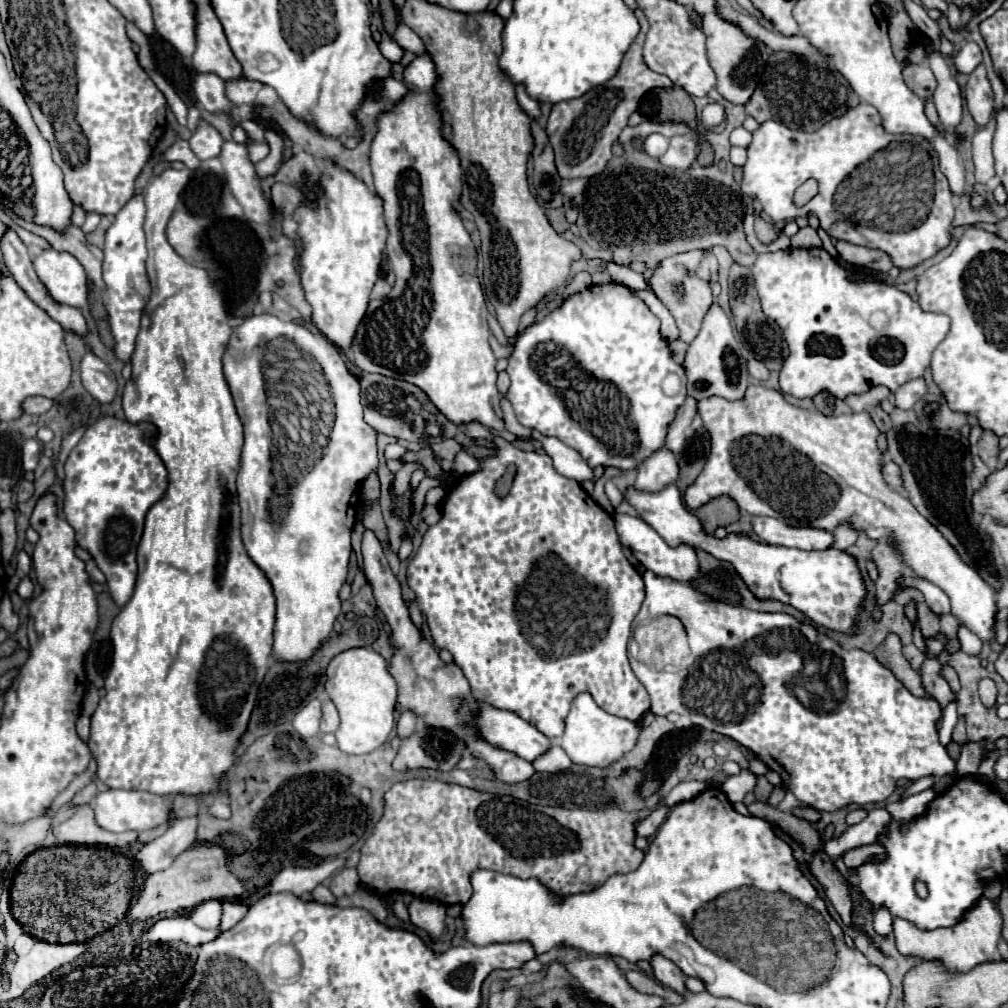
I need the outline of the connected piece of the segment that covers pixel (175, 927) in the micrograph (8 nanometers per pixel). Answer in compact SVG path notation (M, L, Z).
M175 916L175 918L163 918L153 922L145 932L143 940L155 940L155 942L169 942L169 940L183 940L191 946L199 946L203 942L213 940L219 934L219 930L205 930L193 924L189 916Z

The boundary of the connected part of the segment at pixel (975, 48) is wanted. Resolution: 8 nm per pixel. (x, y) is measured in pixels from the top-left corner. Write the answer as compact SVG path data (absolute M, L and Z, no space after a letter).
M967 42L963 48L961 48L961 52L957 54L957 56L953 56L953 64L955 64L955 68L959 70L959 72L965 72L965 74L971 74L979 64L981 64L981 60L983 60L983 56L981 56L981 48L979 48L979 44L977 42Z

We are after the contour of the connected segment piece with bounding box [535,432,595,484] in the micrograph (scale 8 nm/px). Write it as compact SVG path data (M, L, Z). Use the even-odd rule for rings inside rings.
M535 432L535 440L539 440L543 444L543 450L551 456L553 466L557 468L557 472L561 472L563 476L577 480L579 484L585 480L593 480L593 470L589 468L589 464L583 460L583 456L579 452L575 452L573 448L565 446L561 440L557 438L547 438L539 432Z

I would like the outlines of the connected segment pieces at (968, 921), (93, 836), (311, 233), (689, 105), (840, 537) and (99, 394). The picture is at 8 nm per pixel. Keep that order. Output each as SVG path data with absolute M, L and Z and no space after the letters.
M981 896L965 914L963 918L949 928L935 928L935 930L919 930L913 922L905 918L893 918L893 932L897 940L897 948L905 956L915 956L921 960L941 958L949 970L965 972L973 966L999 958L997 942L1001 936L1001 914L993 900Z
M89 804L79 806L69 820L53 826L53 834L57 838L57 844L99 844L109 848L125 848L127 844L133 844L137 840L137 832L129 832L129 836L119 836L101 828L95 822L95 814Z
M325 160L323 164L321 188L325 196L307 192L307 198L317 200L319 208L311 210L301 206L293 214L299 222L299 236L305 246L301 252L301 286L313 308L313 324L333 346L349 350L365 316L371 288L379 278L387 228L381 198L371 194L355 174L341 170L335 162Z
M665 88L659 90L659 122L685 122L691 130L697 128L697 114L691 96L683 88Z
M841 522L835 526L833 534L837 536L837 544L833 544L835 548L841 548L841 550L847 550L851 544L855 544L859 532L849 524L849 522Z
M87 352L81 362L81 382L87 392L101 404L113 402L117 394L117 382L109 366L97 358L93 352Z

